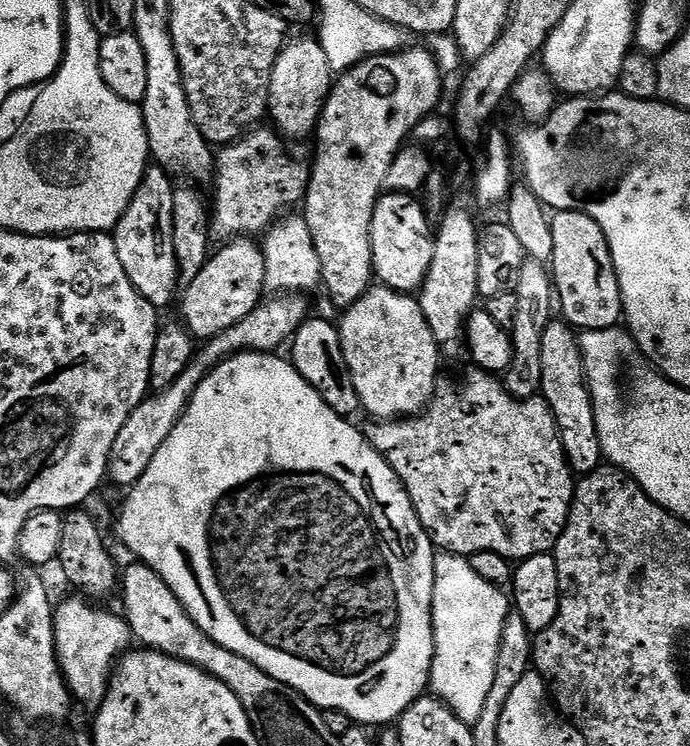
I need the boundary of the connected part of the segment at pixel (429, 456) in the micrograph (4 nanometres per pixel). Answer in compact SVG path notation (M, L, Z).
M479 370L471 371L465 374L461 384L441 379L437 383L436 393L432 395L431 402L423 412L407 418L372 422L372 425L366 428L368 441L372 443L372 449L383 456L384 461L392 467L394 474L402 482L410 502L418 514L420 524L437 549L453 552L455 556L469 558L479 552L493 552L502 554L502 558L513 562L519 562L543 552L551 553L568 521L574 491L574 473L568 466L567 458L564 457L554 414L543 396L537 394L528 400L517 400L516 397L508 393L503 383L495 375Z

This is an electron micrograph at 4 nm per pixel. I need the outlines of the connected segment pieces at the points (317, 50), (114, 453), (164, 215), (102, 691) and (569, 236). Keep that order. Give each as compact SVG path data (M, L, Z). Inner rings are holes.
M289 39L278 54L270 74L267 115L270 120L272 116L275 131L288 142L304 140L307 136L309 139L320 123L320 112L332 93L333 83L334 73L330 70L326 50L322 50L319 39Z
M284 294L279 298L268 299L272 300L266 301L265 304L257 303L255 310L232 328L222 330L222 334L217 336L211 336L201 347L204 349L195 353L186 370L178 374L176 382L166 390L149 395L132 411L130 418L126 418L126 426L122 426L118 438L114 438L114 450L110 450L107 475L109 481L113 480L114 483L121 484L124 490L128 490L138 482L138 478L142 478L142 474L146 474L150 462L154 462L154 454L158 454L162 442L170 438L170 430L174 430L174 426L182 418L194 390L198 390L205 376L217 364L221 364L230 356L237 356L242 351L272 354L279 349L276 348L279 344L287 345L291 341L306 319L305 297L300 294Z
M149 167L126 214L122 214L114 229L118 259L122 261L122 270L126 270L126 278L130 278L134 290L158 310L164 310L171 302L176 288L178 292L174 258L174 184L171 182L169 173L163 168Z
M72 594L69 600L57 603L54 608L56 631L56 657L60 660L60 672L77 705L85 704L91 710L99 709L108 692L118 661L129 651L134 637L123 615L103 612L103 607Z
M556 212L551 221L554 254L550 275L559 311L564 311L563 319L580 332L617 327L624 315L624 303L606 234L585 212Z

